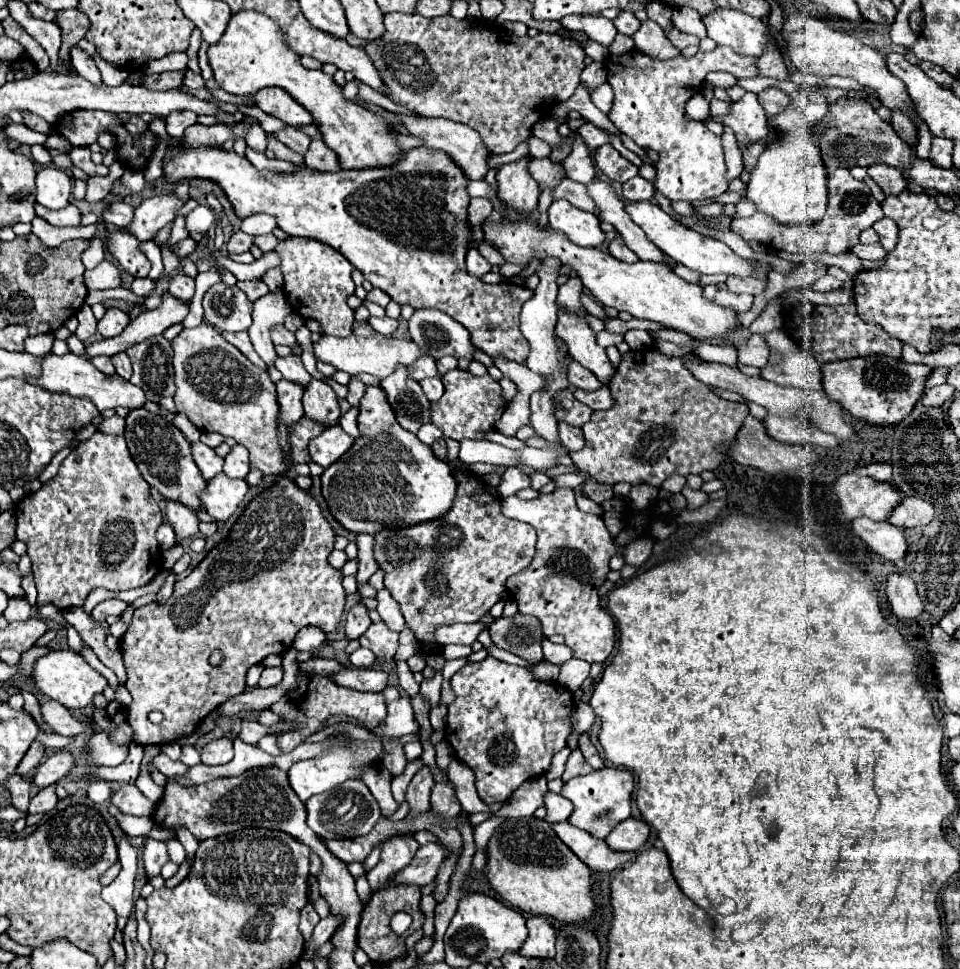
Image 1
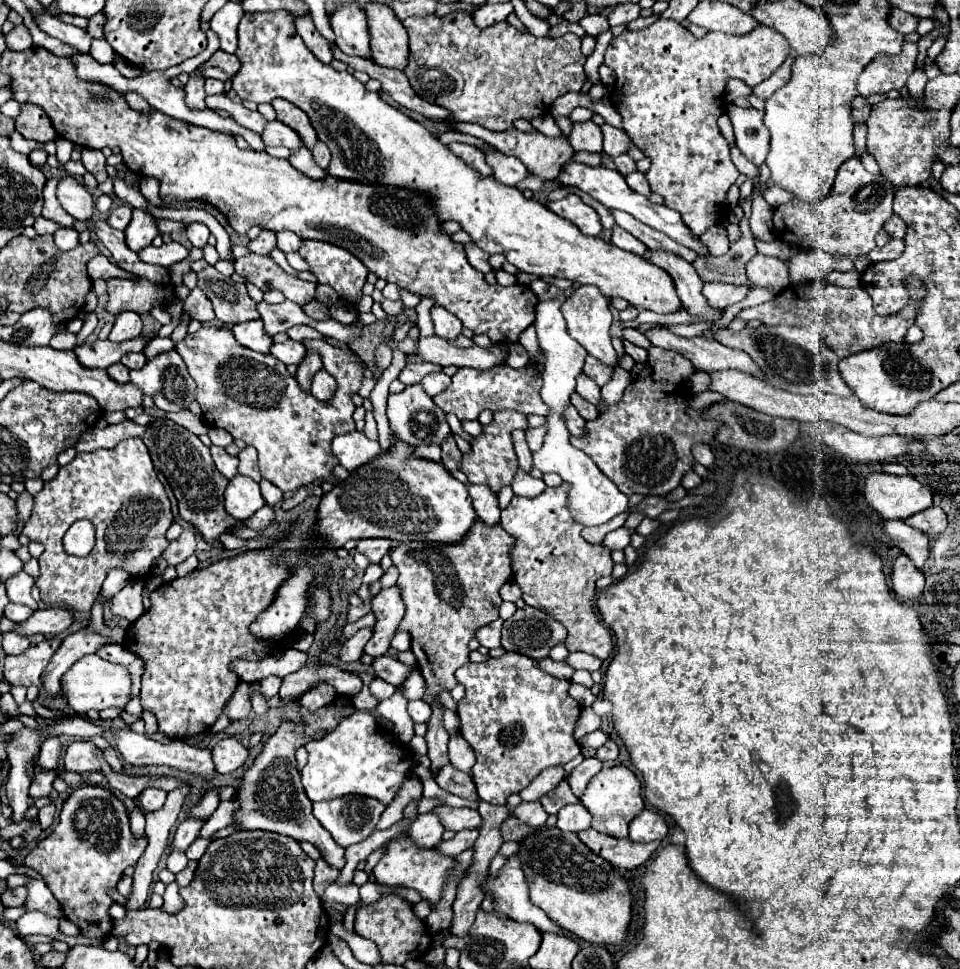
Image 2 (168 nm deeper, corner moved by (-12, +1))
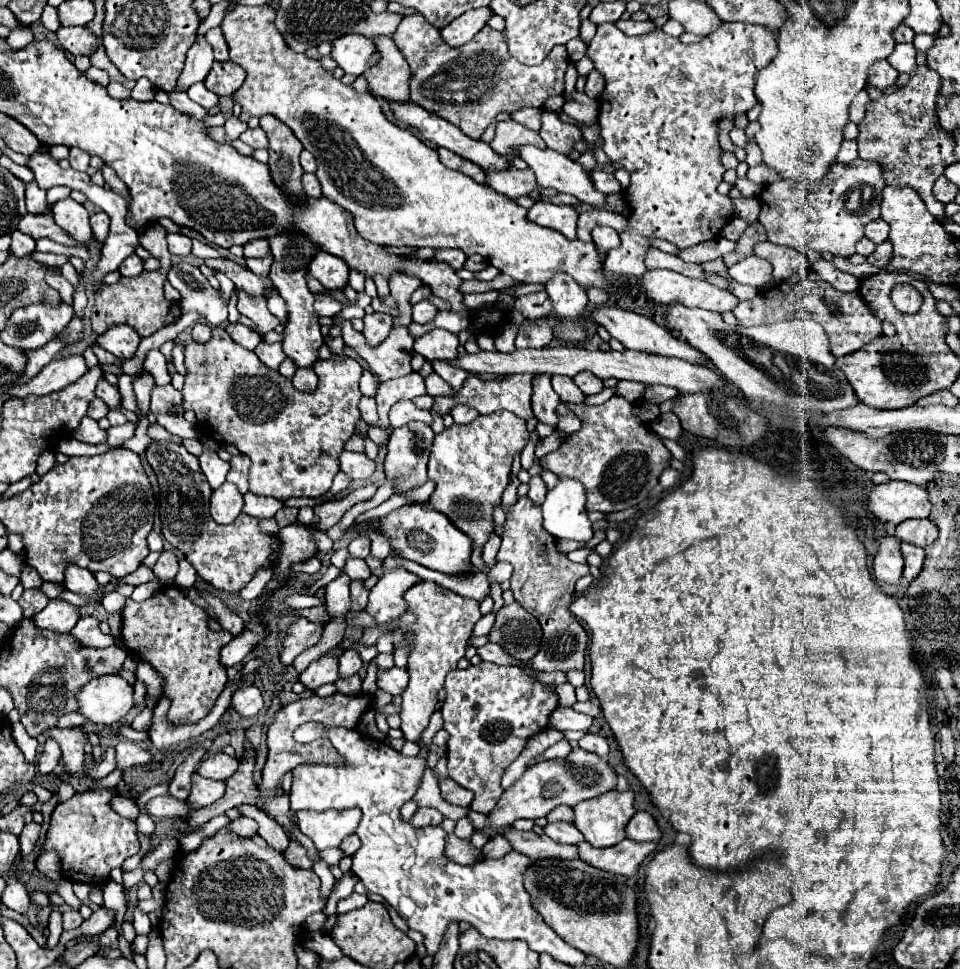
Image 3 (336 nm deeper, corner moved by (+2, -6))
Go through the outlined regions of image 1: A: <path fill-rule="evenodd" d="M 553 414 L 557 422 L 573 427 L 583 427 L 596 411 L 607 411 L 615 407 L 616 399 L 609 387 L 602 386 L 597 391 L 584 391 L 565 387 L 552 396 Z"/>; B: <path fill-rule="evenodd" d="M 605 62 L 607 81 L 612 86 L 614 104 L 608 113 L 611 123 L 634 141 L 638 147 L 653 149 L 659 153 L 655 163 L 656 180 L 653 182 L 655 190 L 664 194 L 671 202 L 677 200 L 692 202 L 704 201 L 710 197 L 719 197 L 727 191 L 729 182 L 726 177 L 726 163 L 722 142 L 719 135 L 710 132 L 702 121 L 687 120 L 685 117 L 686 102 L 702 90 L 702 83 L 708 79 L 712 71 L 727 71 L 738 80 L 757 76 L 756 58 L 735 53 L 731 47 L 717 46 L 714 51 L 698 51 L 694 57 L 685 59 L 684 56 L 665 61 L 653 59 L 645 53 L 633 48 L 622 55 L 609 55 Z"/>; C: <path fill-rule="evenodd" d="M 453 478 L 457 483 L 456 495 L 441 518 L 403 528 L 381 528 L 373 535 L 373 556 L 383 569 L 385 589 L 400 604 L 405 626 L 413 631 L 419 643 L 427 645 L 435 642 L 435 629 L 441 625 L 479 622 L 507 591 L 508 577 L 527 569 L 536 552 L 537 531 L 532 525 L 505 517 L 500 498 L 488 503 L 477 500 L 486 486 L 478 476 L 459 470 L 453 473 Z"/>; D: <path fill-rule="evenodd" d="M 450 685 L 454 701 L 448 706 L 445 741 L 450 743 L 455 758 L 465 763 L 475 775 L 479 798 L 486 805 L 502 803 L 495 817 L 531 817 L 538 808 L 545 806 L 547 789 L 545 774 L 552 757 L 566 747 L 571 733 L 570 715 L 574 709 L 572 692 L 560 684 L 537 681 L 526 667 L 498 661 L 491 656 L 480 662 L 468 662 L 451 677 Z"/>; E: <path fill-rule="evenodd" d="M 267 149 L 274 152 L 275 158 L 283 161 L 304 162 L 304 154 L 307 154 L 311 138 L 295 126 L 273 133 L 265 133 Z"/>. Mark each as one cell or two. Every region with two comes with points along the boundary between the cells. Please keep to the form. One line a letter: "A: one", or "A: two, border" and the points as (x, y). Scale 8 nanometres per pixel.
A: two, border (574, 389), (573, 393), (592, 412)
B: one
C: one
D: two, border (544, 774), (528, 778), (502, 804)
E: two, border (275, 134), (278, 139), (301, 157)

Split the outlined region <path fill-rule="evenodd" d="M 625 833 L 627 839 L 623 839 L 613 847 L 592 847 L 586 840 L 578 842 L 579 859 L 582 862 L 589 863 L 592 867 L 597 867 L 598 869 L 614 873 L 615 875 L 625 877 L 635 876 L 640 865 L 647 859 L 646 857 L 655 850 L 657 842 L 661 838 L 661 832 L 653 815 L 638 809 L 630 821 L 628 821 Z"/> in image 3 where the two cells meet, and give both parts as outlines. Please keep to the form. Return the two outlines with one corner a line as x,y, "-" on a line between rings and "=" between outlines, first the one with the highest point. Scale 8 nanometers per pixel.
638,809
625,828
626,838
637,842
658,842
659,826
651,813
=
623,839
613,847
592,847
587,841
577,843
578,856
582,862
589,863
604,871
635,876
640,865
656,848
657,842
637,842

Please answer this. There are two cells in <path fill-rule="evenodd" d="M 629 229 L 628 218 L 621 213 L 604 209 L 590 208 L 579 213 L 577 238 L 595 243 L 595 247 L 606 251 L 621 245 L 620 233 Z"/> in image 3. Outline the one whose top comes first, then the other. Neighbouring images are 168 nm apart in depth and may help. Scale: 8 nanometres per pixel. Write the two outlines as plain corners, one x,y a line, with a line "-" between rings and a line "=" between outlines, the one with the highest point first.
590,208
579,213
577,222
577,238
584,241
592,241
592,230
597,226
613,227
619,234
629,229
628,218
621,213
604,209
=
610,226
594,227
591,237
595,247
604,252
606,251
606,254
621,245
620,234

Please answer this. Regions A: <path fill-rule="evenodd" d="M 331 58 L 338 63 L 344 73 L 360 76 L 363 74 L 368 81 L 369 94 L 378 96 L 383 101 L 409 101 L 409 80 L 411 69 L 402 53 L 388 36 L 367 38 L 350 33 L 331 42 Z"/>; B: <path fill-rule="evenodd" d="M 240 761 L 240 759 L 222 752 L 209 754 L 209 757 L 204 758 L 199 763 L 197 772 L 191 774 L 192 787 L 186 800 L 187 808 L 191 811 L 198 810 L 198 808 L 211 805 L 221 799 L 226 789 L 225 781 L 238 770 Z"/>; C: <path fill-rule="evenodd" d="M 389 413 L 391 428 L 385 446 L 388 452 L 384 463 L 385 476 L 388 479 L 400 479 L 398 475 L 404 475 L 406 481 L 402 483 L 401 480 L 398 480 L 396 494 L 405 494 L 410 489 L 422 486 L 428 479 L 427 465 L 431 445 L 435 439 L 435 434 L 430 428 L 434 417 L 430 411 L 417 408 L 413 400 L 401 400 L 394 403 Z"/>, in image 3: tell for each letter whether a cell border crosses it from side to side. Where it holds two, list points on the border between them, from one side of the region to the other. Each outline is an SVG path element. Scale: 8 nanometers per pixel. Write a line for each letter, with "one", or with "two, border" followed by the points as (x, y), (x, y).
A: two, border (371, 38), (378, 58), (372, 66), (362, 73)
B: two, border (197, 771), (201, 776), (224, 782)
C: two, border (429, 426), (419, 420), (410, 420), (404, 425), (391, 428)

